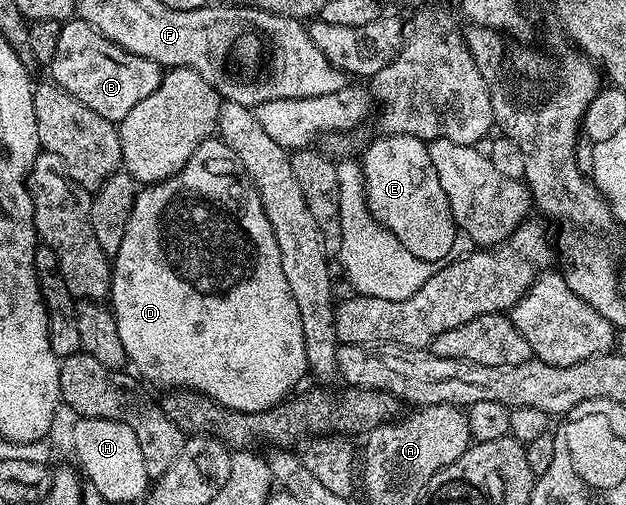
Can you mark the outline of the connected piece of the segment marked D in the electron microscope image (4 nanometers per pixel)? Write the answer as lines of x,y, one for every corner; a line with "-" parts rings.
221,138
206,140
175,176
158,184
147,184
135,195
118,252
112,257
108,304
116,318
116,330
120,330
120,342
124,342
127,361
138,367
137,375
143,381
163,384
166,390
190,389
220,402
233,412
262,412
285,401
295,391
293,388
302,375
307,375
304,326
300,326
300,310
296,310
296,298
292,298
288,278
284,278
284,266
280,266
280,246
276,246
272,222
268,222
254,181

